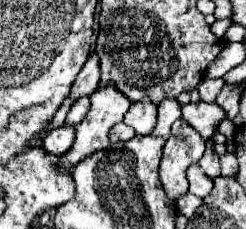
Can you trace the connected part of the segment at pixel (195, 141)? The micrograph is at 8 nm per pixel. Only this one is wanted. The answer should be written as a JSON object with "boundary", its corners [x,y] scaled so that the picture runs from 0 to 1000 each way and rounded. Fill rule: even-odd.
{"boundary":[[[744,515],[703,541],[695,594],[663,646],[654,699],[654,795],[671,847],[703,873],[760,838],[760,734],[817,699],[833,664],[833,611],[809,594],[793,559],[776,559]]]}

